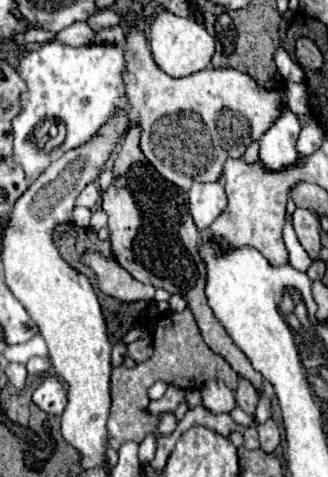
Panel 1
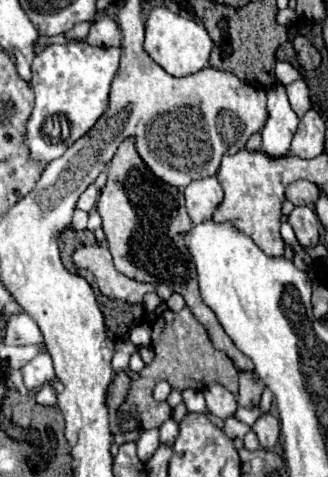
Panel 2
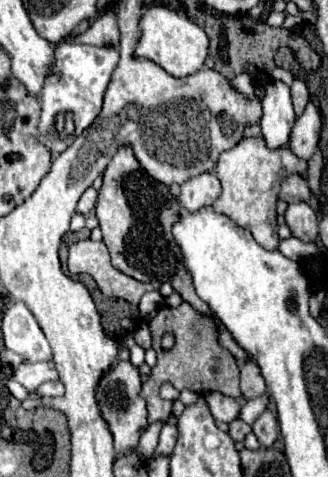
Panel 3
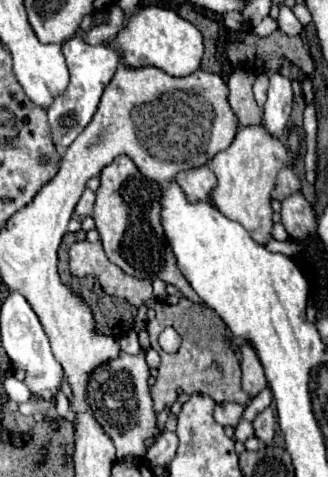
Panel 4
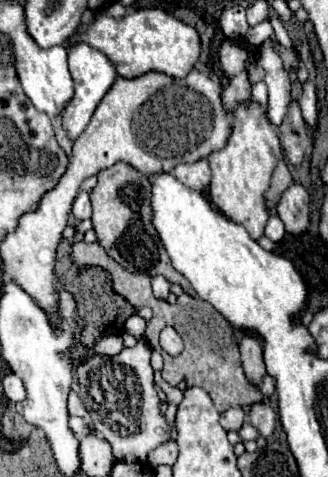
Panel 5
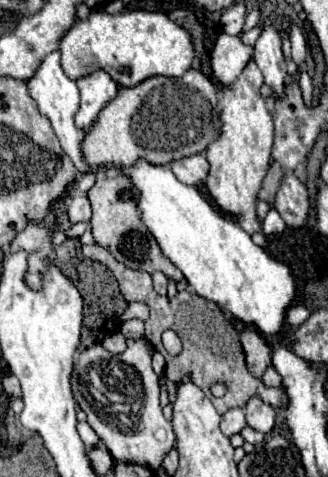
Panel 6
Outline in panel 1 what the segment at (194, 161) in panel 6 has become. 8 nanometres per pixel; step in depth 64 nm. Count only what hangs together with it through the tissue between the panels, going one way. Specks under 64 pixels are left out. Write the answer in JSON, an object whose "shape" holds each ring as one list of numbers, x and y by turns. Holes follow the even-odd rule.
{"shape":[[220,182,192,184,188,190,188,208,198,230,206,230,226,208,226,194]]}

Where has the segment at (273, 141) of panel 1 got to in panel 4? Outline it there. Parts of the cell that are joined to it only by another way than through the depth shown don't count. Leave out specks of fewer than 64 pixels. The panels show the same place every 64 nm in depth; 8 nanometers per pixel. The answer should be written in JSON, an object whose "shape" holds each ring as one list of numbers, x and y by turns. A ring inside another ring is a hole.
{"shape":[[274,72,270,76,270,86,268,86,268,100,264,104,264,116,262,122,266,130,272,136,282,136,288,128,290,122,290,112,292,112,292,86,286,76,280,72]]}

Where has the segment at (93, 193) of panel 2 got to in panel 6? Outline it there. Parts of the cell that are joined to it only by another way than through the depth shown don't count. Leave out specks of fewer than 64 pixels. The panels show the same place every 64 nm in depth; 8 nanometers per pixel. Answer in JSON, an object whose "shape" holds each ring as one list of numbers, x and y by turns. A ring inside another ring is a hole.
{"shape":[[74,192,72,194,72,198,70,198,70,202,68,202,68,206,66,206,66,214,68,214,68,220,72,222,72,224,76,224,76,222,90,222,90,214,92,214,92,210,90,210,90,202,88,202,88,198,86,198,86,192]]}

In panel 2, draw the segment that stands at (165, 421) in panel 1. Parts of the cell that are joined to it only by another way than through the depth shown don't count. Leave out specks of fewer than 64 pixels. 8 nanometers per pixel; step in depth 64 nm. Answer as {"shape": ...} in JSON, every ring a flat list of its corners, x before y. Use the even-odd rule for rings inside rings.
{"shape":[[170,418,170,420,166,420,166,422,160,426,160,444,172,446,174,440,176,440,176,436,178,436,178,424]]}

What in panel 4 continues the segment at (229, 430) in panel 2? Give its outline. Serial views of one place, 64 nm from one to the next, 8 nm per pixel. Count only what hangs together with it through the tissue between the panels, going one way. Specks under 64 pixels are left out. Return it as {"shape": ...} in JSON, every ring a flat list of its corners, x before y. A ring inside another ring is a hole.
{"shape":[[240,420,238,422,238,426,234,428,234,432,236,432,236,440,240,440,240,442,246,442,248,438,252,438,254,436,254,428,252,428,252,422,248,422,248,420]]}

